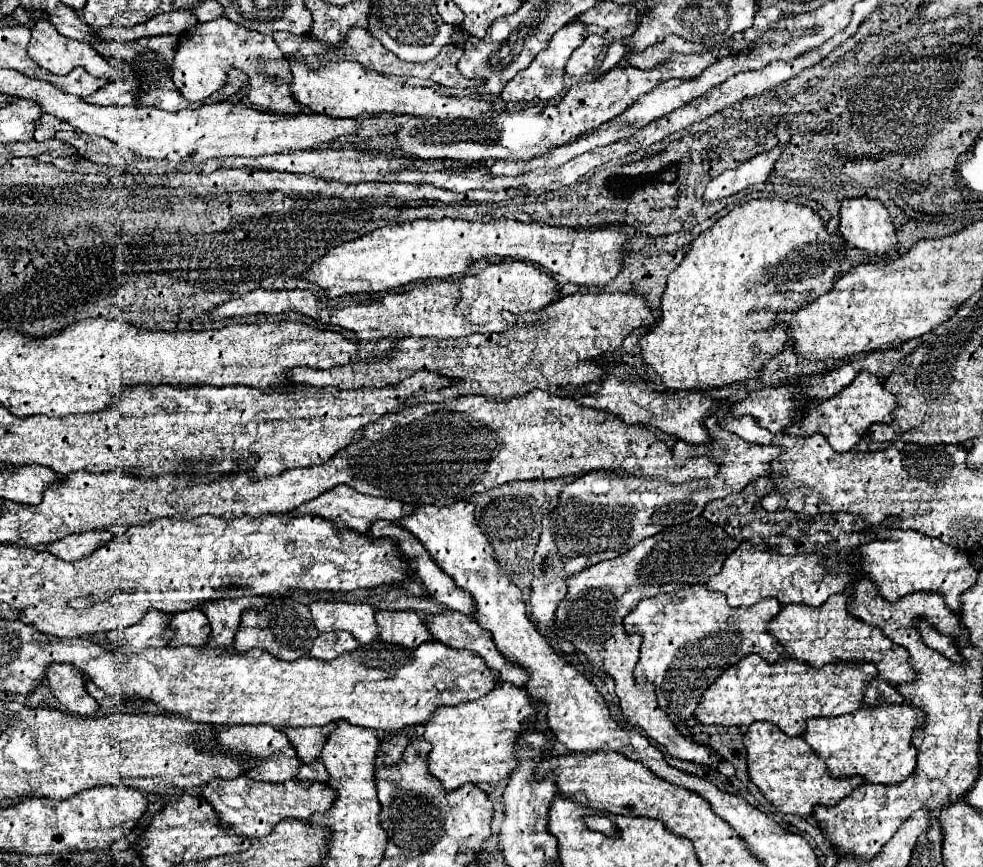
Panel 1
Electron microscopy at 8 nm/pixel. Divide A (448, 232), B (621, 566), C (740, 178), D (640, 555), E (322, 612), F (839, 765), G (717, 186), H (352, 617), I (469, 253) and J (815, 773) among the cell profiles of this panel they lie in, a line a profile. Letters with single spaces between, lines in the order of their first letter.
A I
B D
C G
E H
F
J

